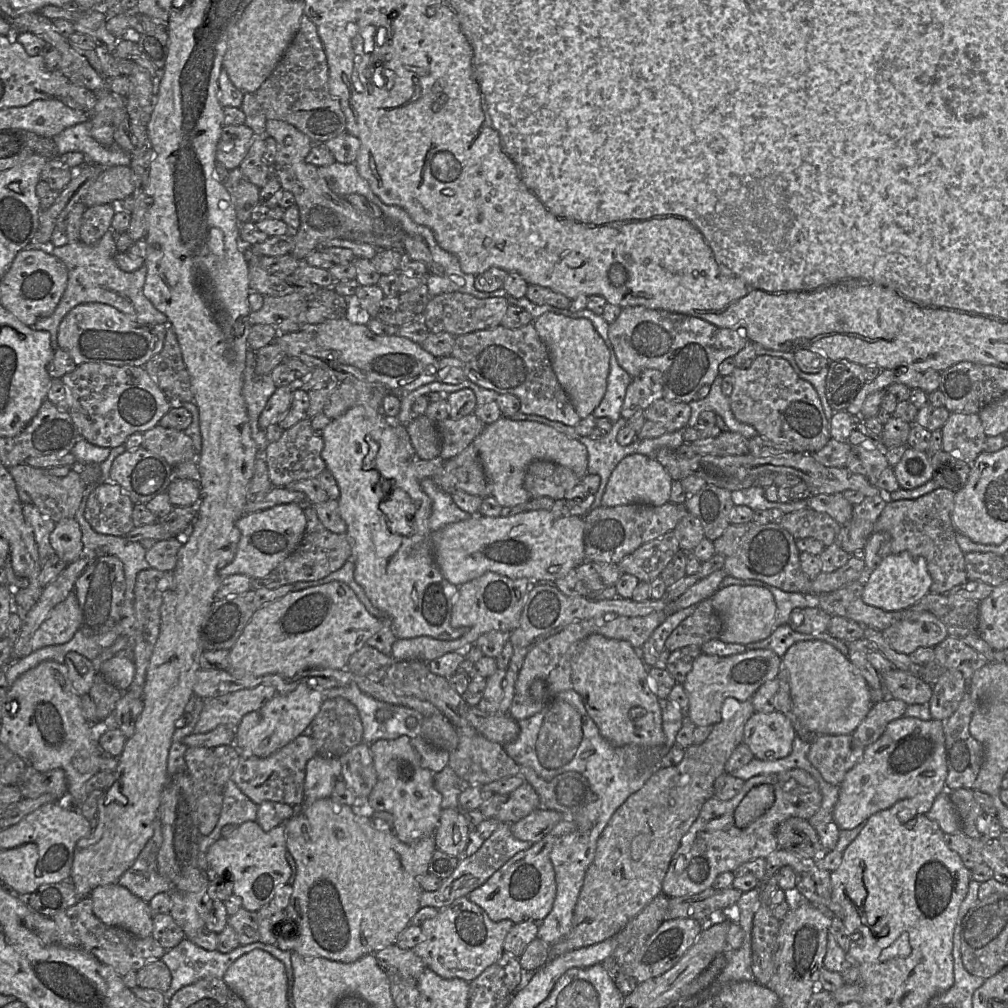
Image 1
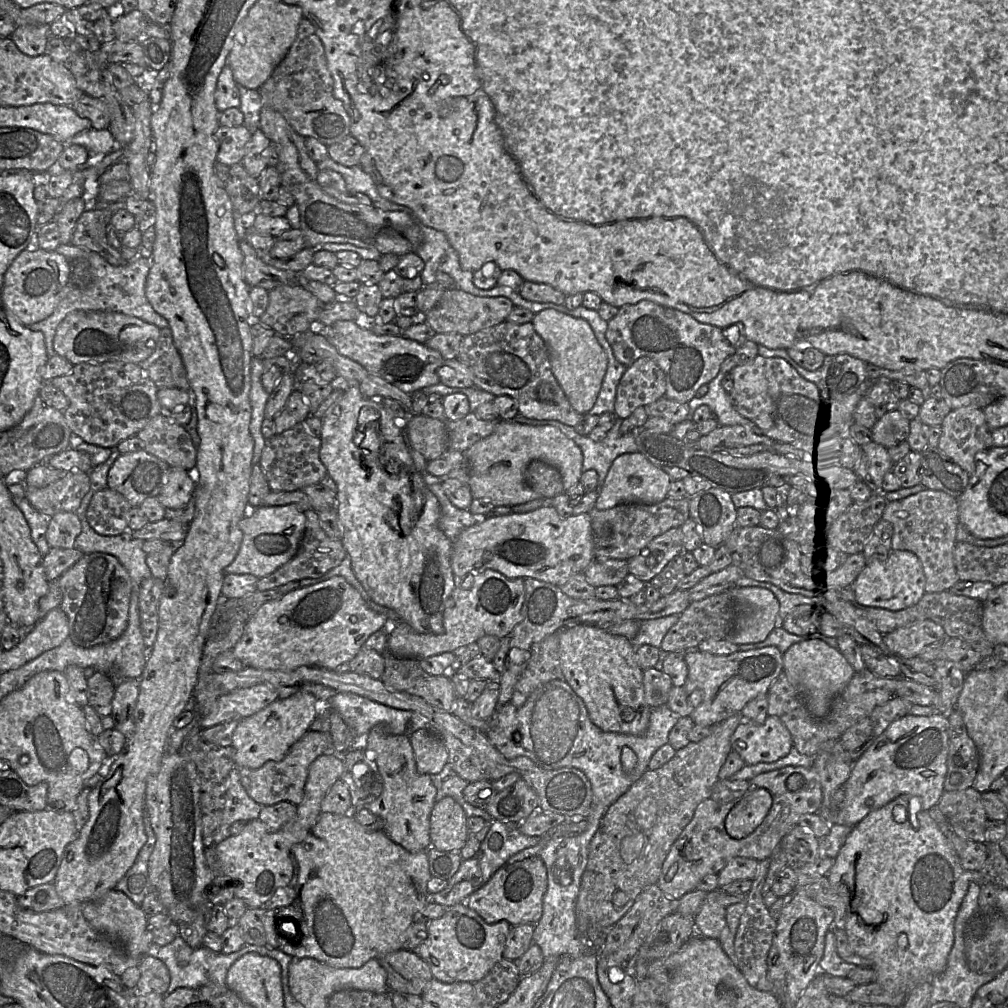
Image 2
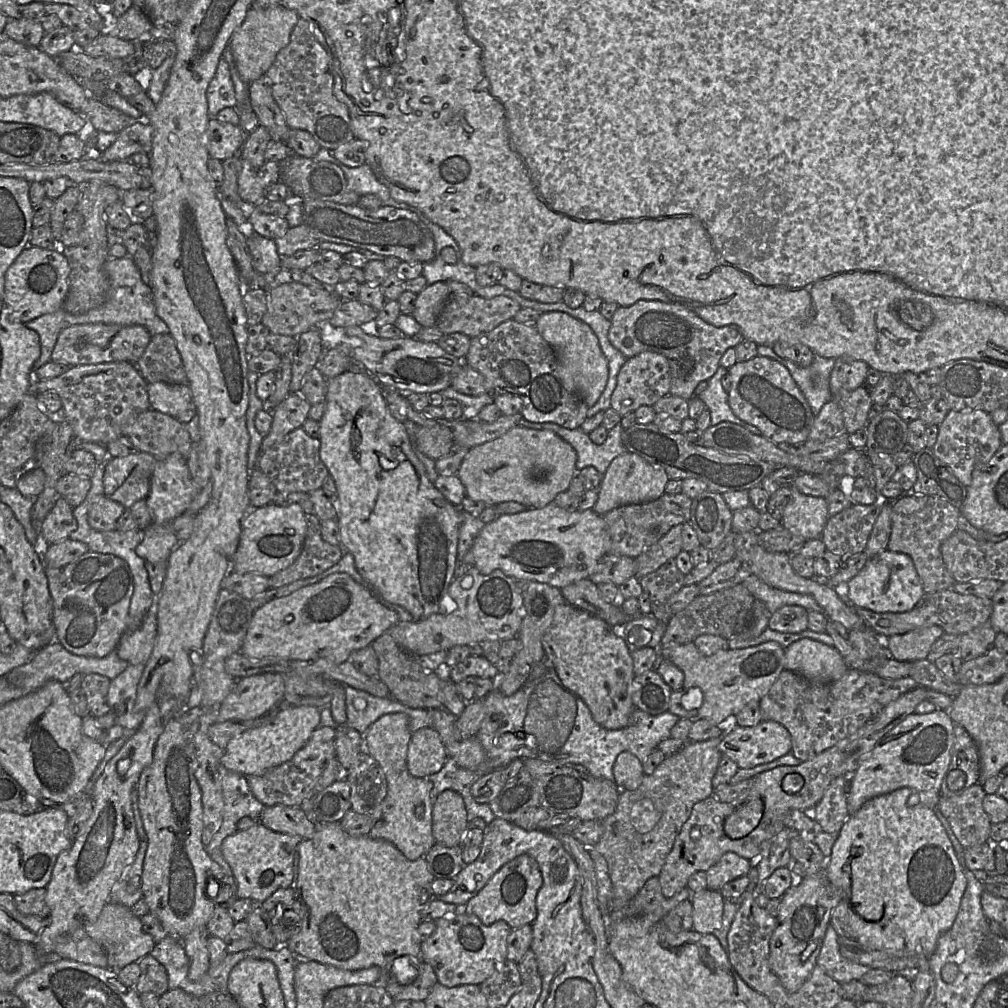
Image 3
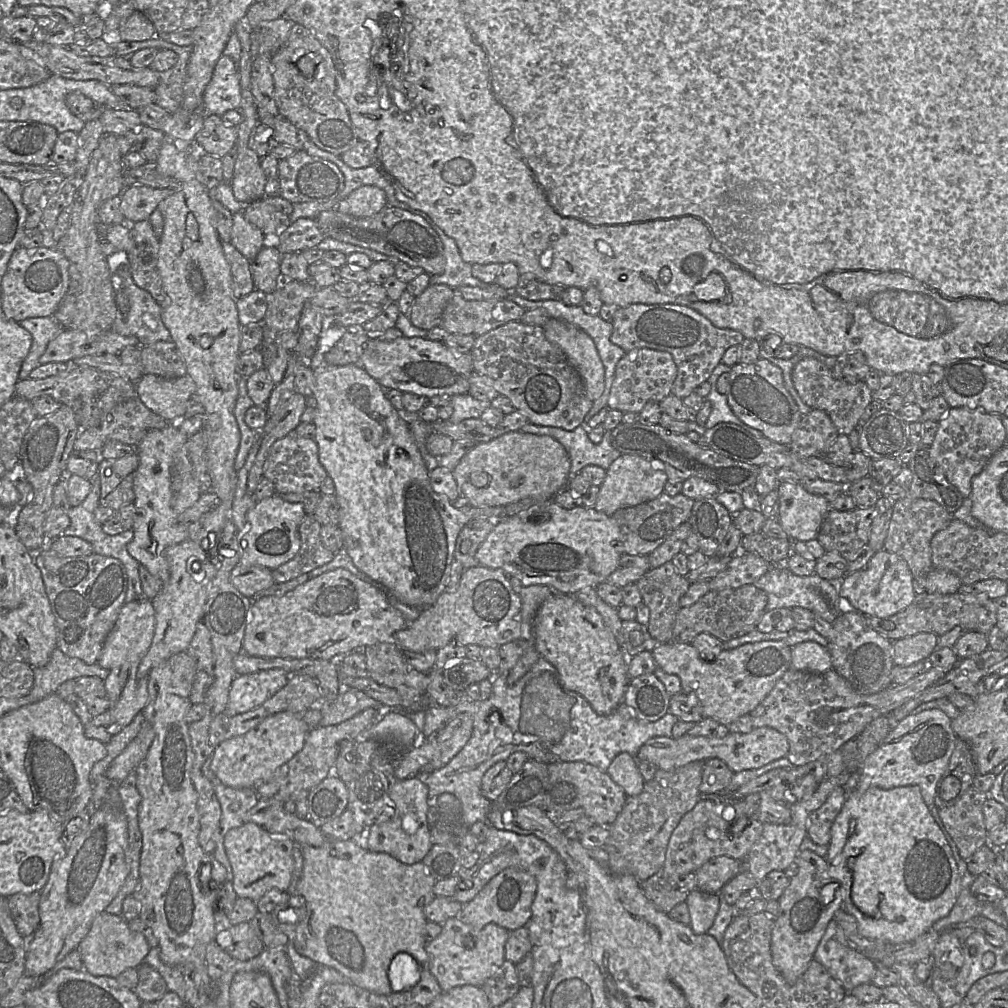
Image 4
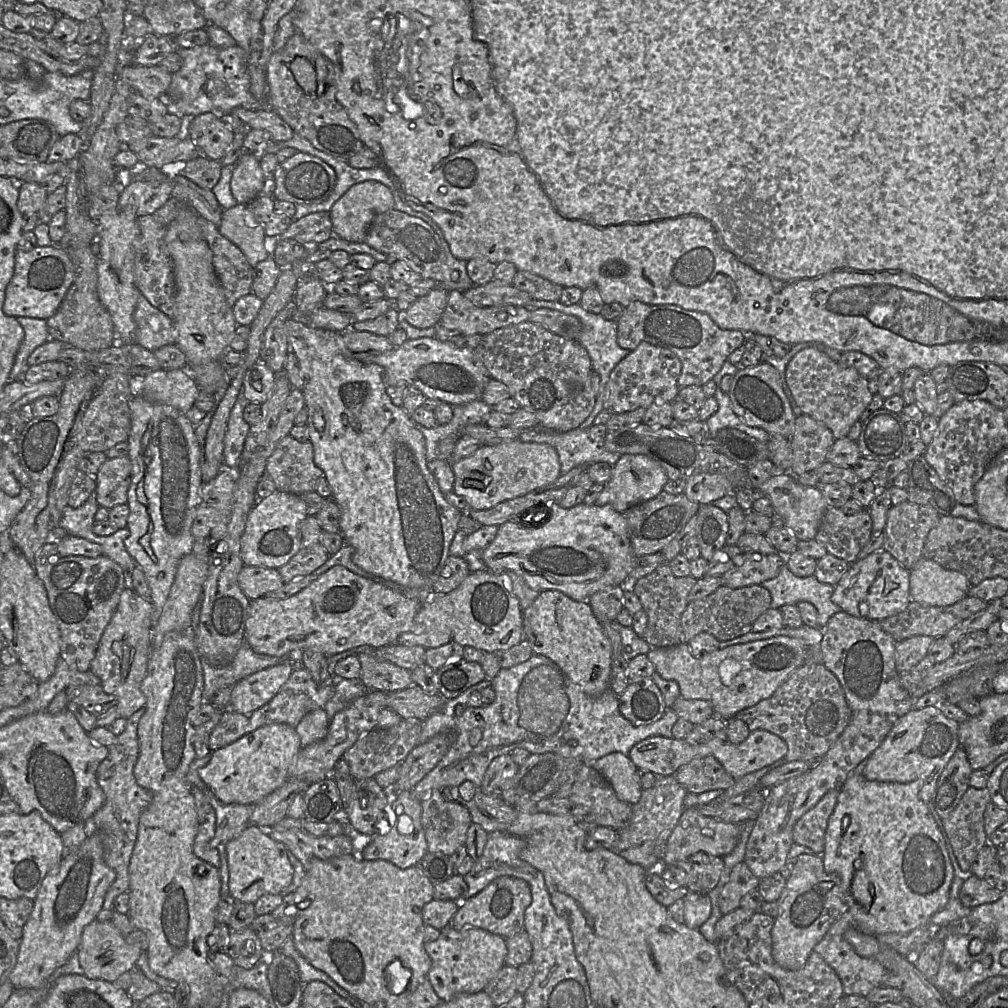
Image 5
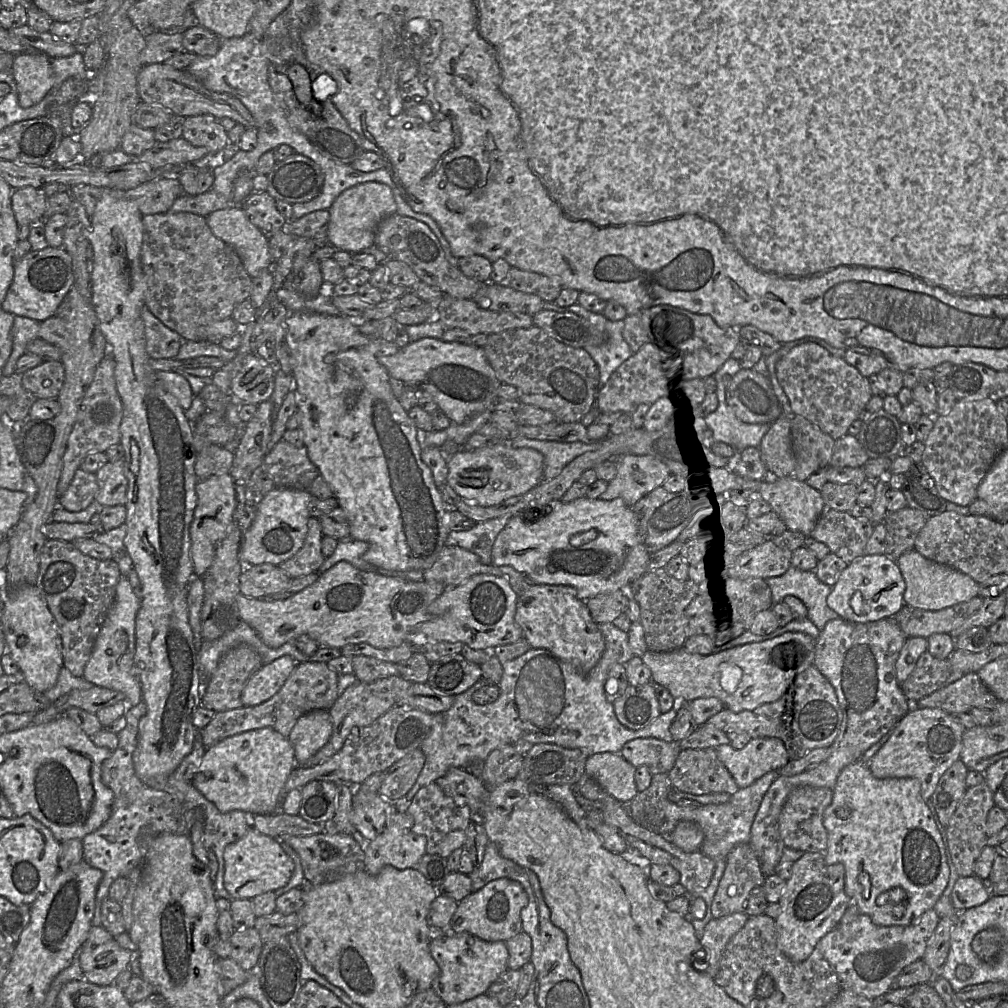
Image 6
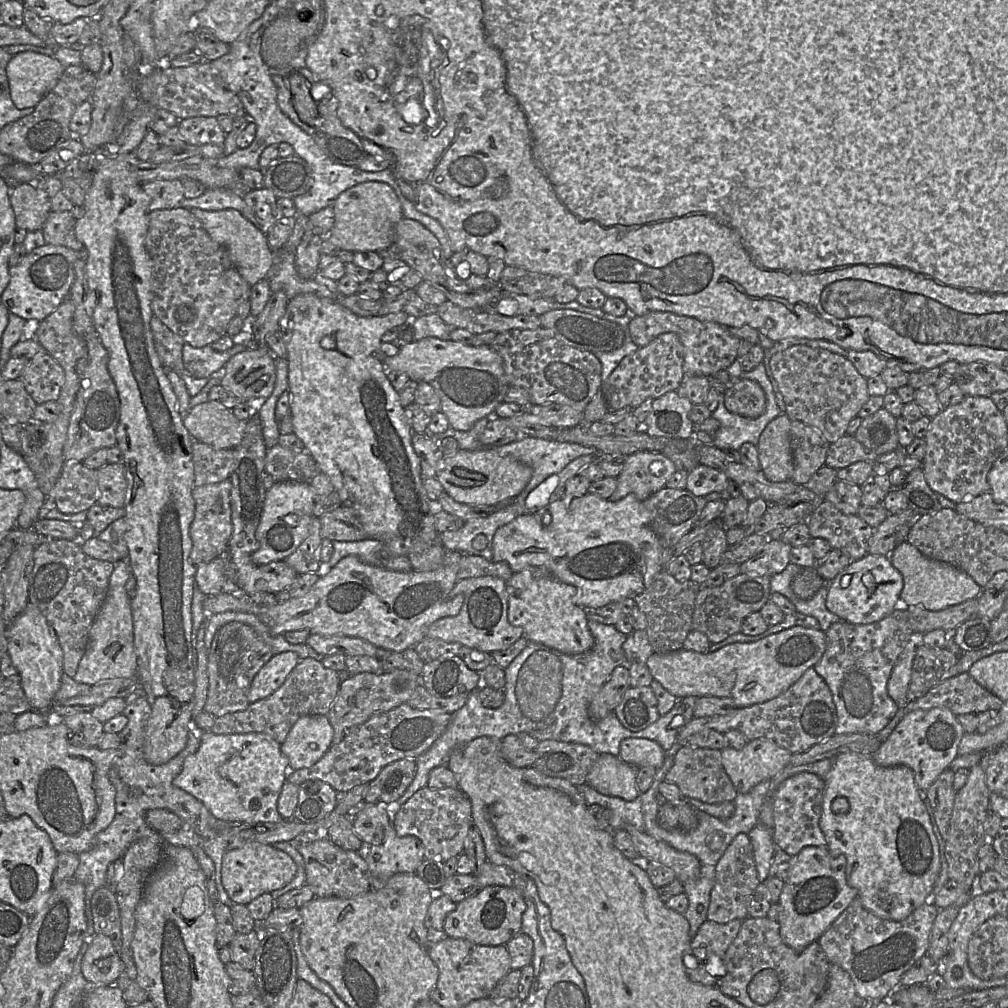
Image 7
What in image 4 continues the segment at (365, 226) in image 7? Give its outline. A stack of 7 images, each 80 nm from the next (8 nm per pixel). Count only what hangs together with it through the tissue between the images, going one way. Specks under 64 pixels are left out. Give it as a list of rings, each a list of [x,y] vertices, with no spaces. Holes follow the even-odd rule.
[[[364,185],[340,200],[335,209],[344,214],[364,218],[375,215],[387,205],[386,193],[381,188]]]

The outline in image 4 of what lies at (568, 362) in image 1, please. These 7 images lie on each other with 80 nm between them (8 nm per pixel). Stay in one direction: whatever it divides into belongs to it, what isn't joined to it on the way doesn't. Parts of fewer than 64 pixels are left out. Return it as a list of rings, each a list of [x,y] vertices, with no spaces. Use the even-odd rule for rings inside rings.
[[[554,317],[542,328],[546,338],[562,349],[577,370],[588,397],[598,399],[605,388],[605,369],[593,339],[577,326]]]

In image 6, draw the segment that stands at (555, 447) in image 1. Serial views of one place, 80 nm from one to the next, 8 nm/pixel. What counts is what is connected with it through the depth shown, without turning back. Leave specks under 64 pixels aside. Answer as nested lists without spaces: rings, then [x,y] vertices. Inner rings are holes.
[[[497,443],[473,450],[460,449],[447,457],[448,484],[465,501],[489,507],[522,495],[543,480],[543,454],[532,448],[514,448],[509,443]]]

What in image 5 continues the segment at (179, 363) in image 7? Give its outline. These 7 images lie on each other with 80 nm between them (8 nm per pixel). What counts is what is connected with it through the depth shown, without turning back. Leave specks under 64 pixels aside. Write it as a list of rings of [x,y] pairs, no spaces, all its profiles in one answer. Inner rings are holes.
[[[141,293],[134,312],[135,343],[153,352],[168,344],[177,344],[172,320],[152,306]]]

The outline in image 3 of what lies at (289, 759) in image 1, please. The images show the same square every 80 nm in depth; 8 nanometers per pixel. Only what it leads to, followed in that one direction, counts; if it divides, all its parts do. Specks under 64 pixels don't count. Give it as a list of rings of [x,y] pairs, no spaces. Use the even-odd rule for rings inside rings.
[[[327,726],[317,727],[308,742],[294,756],[281,765],[271,768],[262,775],[246,776],[253,795],[265,807],[283,804],[299,807],[305,799],[313,796],[314,788],[325,765],[335,757],[335,729]]]

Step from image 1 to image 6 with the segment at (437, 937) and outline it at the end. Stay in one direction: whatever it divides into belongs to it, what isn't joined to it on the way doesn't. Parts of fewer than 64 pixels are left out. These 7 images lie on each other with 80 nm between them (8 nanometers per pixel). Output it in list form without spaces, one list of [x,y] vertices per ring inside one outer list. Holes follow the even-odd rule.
[[[446,931],[443,937],[430,941],[429,948],[440,968],[431,988],[447,1006],[485,994],[490,985],[508,969],[509,953],[503,941],[489,942],[470,933]]]

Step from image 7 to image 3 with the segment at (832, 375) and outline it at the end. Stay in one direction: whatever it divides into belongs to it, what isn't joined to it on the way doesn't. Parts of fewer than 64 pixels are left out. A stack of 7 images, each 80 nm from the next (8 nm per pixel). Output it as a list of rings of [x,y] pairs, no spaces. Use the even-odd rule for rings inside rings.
[[[863,385],[843,395],[841,398],[833,398],[841,407],[845,432],[852,434],[864,428],[868,422],[868,412],[873,405],[869,389]]]

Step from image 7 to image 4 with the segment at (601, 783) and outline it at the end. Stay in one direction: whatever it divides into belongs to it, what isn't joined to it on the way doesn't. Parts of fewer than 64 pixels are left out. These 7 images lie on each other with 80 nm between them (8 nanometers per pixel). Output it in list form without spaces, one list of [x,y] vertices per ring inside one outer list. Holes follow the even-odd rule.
[[[618,754],[607,769],[607,774],[619,785],[626,796],[639,795],[644,787],[644,779],[638,768],[638,761],[632,755]]]

